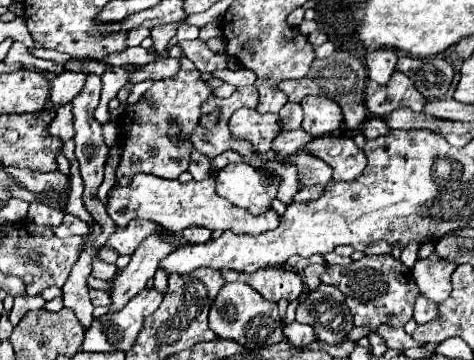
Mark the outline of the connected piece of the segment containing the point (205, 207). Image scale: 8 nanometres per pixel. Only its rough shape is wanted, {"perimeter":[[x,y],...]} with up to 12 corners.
{"perimeter":[[151,174],[117,182],[107,214],[121,228],[151,220],[261,234],[273,210],[253,216],[217,196],[215,178],[183,184]]}

